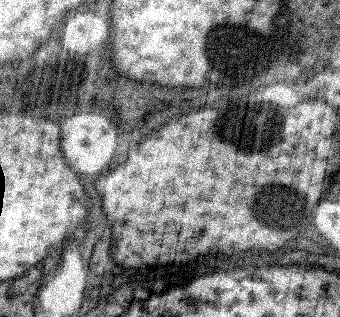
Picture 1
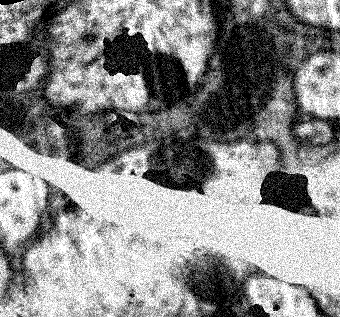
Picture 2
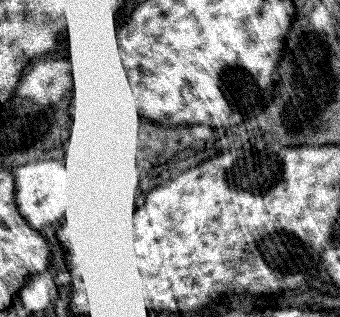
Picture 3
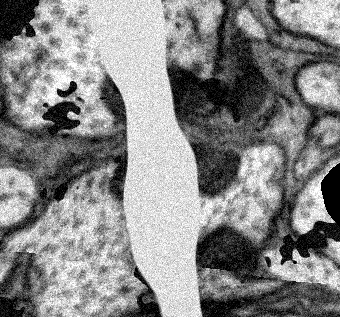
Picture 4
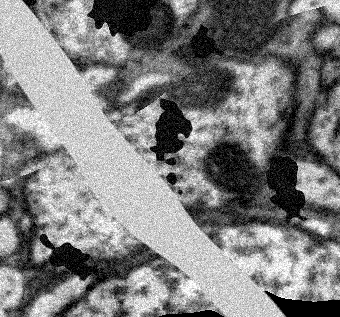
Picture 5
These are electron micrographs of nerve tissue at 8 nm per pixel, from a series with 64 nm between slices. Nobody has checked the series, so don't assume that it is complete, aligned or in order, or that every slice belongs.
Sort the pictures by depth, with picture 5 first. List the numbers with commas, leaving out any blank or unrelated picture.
5, 2, 3, 4, 1

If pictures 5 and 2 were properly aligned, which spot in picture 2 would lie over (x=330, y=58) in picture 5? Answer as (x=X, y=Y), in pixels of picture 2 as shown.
(x=303, y=143)

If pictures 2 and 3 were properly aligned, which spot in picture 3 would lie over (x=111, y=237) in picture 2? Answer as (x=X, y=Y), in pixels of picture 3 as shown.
(x=195, y=201)

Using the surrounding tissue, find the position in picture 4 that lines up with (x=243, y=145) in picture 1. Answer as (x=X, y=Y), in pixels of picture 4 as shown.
(x=209, y=188)

